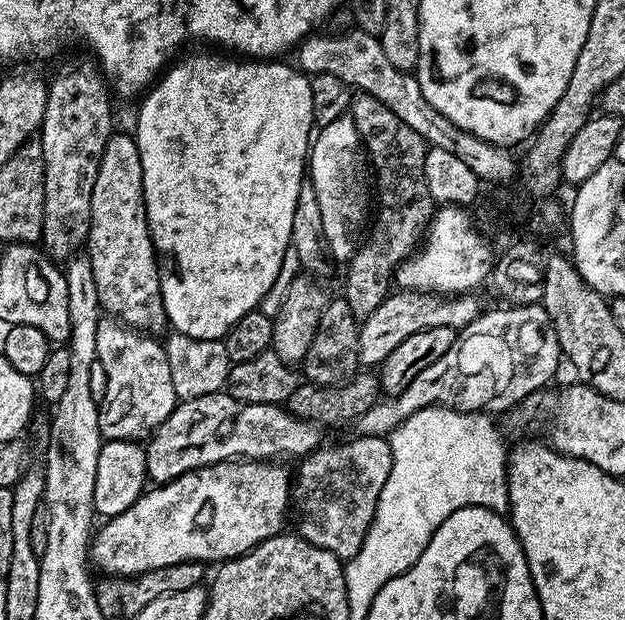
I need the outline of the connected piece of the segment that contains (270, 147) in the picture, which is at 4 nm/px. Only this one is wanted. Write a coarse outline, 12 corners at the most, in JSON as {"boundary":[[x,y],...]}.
{"boundary":[[193,53],[140,98],[169,325],[224,339],[271,291],[310,78]]}

